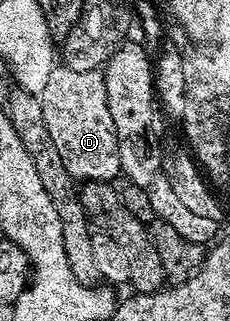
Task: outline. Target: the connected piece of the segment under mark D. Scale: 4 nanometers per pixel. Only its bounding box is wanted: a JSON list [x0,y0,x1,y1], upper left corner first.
[40,65,122,183]

